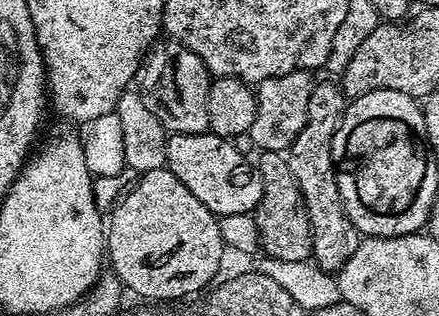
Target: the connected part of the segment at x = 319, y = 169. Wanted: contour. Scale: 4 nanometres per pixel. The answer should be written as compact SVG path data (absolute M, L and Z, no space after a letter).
M324 79L324 82L313 84L310 91L310 107L306 111L306 127L298 131L298 139L286 150L286 156L290 163L290 171L294 171L294 179L304 196L306 211L310 215L310 227L312 228L312 257L315 264L325 269L327 273L335 274L358 251L362 240L362 234L354 227L352 220L348 218L348 212L344 206L344 200L340 198L338 183L336 182L336 161L332 158L332 144L334 135L340 126L340 120L344 118L346 98L344 90L335 80Z

